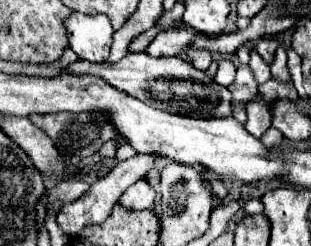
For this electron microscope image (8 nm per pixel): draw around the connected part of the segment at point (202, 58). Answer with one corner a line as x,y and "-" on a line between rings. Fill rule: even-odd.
192,52
192,66
198,70
206,70
212,62
212,56
208,56
208,52

